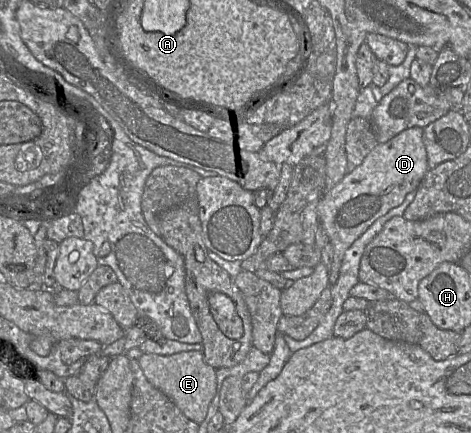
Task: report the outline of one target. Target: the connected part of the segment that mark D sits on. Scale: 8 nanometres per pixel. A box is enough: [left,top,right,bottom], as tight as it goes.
[317,128,429,286]

